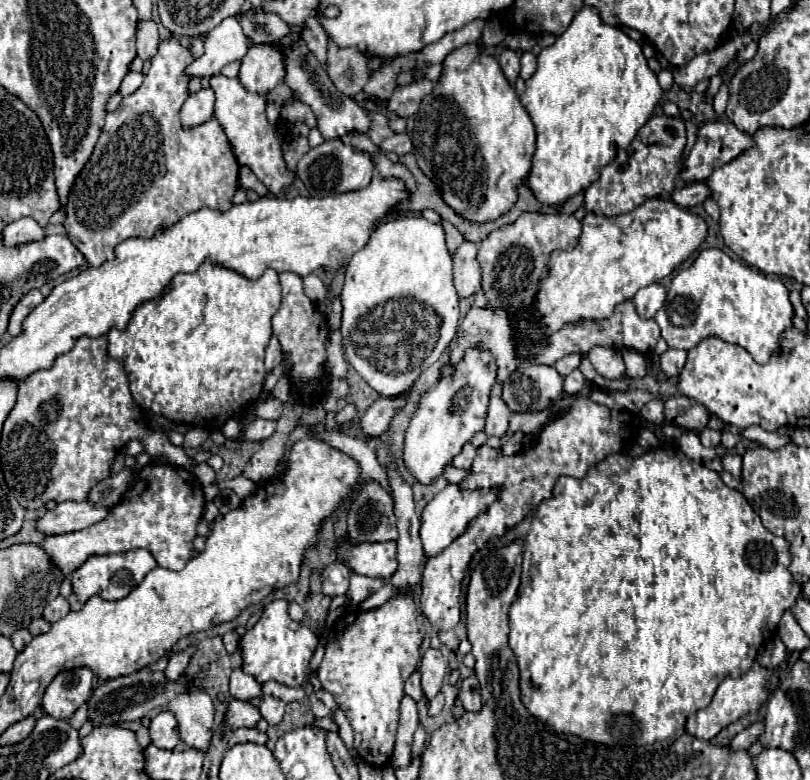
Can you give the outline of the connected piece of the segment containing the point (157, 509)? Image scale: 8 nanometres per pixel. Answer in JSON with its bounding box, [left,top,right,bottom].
[40,465,204,575]

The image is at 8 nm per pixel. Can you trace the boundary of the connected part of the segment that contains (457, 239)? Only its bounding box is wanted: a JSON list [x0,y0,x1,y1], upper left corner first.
[442,221,464,253]

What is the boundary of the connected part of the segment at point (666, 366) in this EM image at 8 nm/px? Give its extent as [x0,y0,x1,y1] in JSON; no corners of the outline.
[660,349,686,377]

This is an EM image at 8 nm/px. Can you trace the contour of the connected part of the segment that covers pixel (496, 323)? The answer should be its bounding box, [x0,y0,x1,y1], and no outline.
[442,309,520,383]

